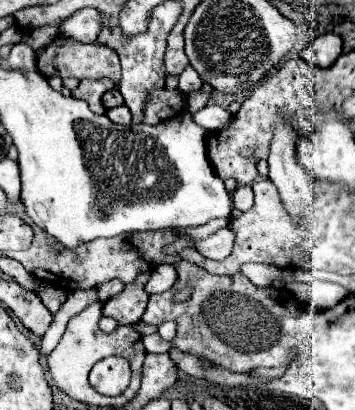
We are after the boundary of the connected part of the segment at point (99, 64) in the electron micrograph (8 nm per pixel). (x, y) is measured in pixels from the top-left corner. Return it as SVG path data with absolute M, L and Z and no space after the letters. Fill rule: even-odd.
M58 36L48 50L44 50L38 58L38 70L44 76L52 76L52 70L56 76L60 78L78 78L78 80L100 80L102 76L112 80L112 82L120 82L120 62L116 52L110 52L110 48L100 46L100 44L80 44L78 40L72 38L62 38Z

